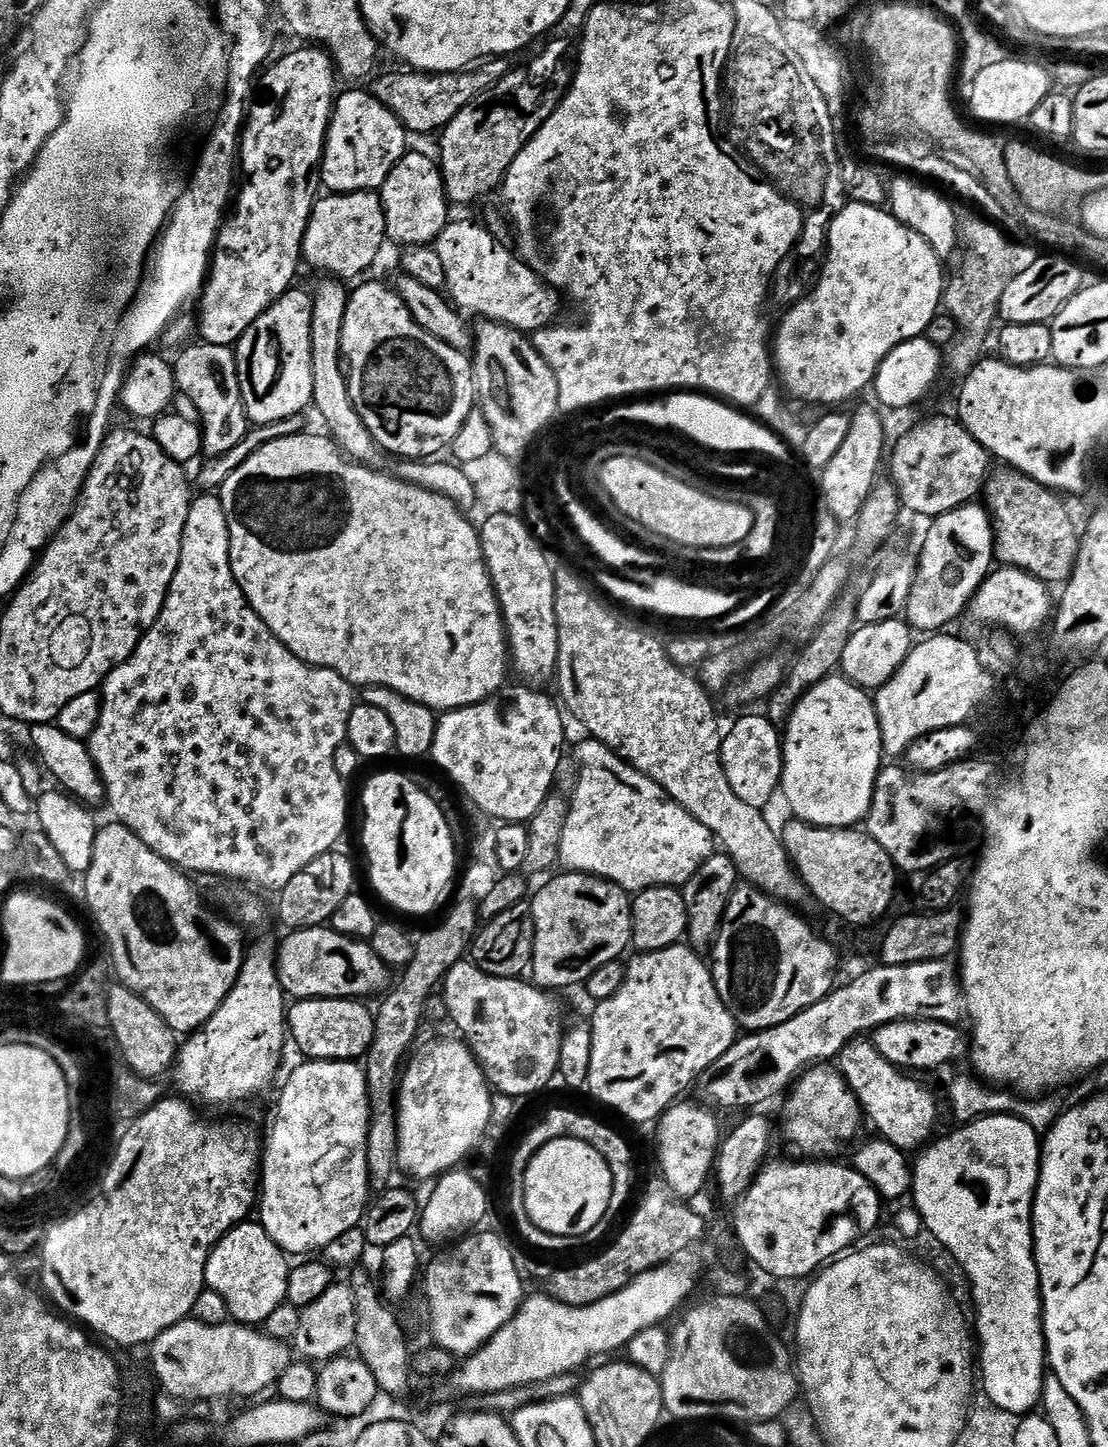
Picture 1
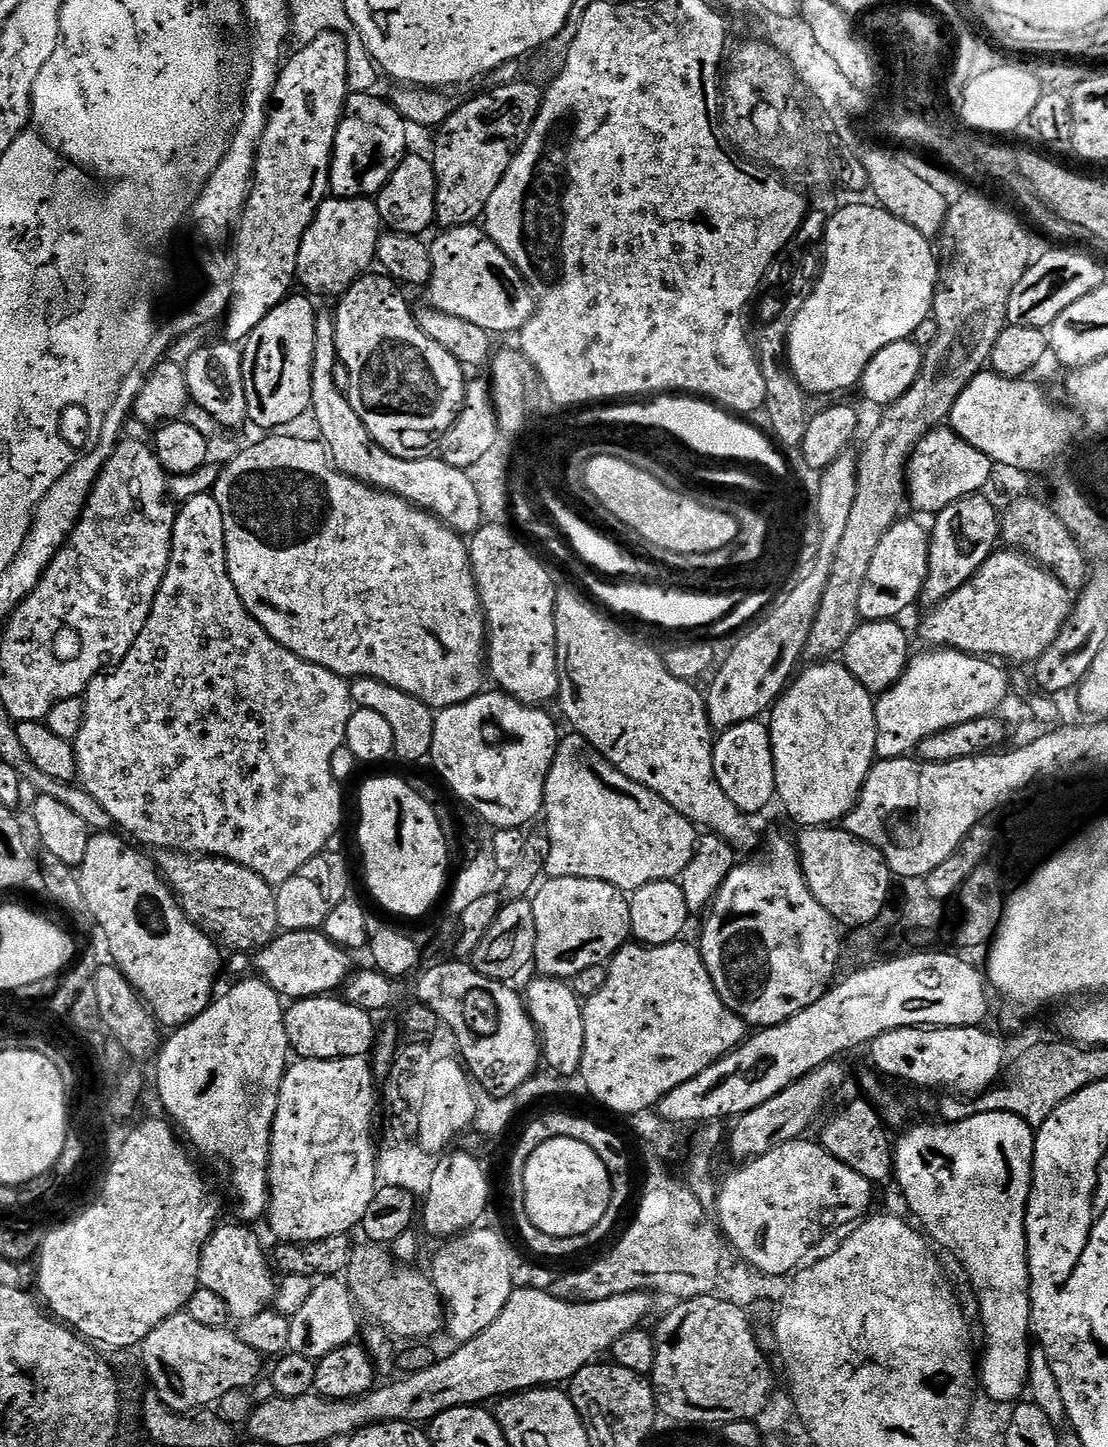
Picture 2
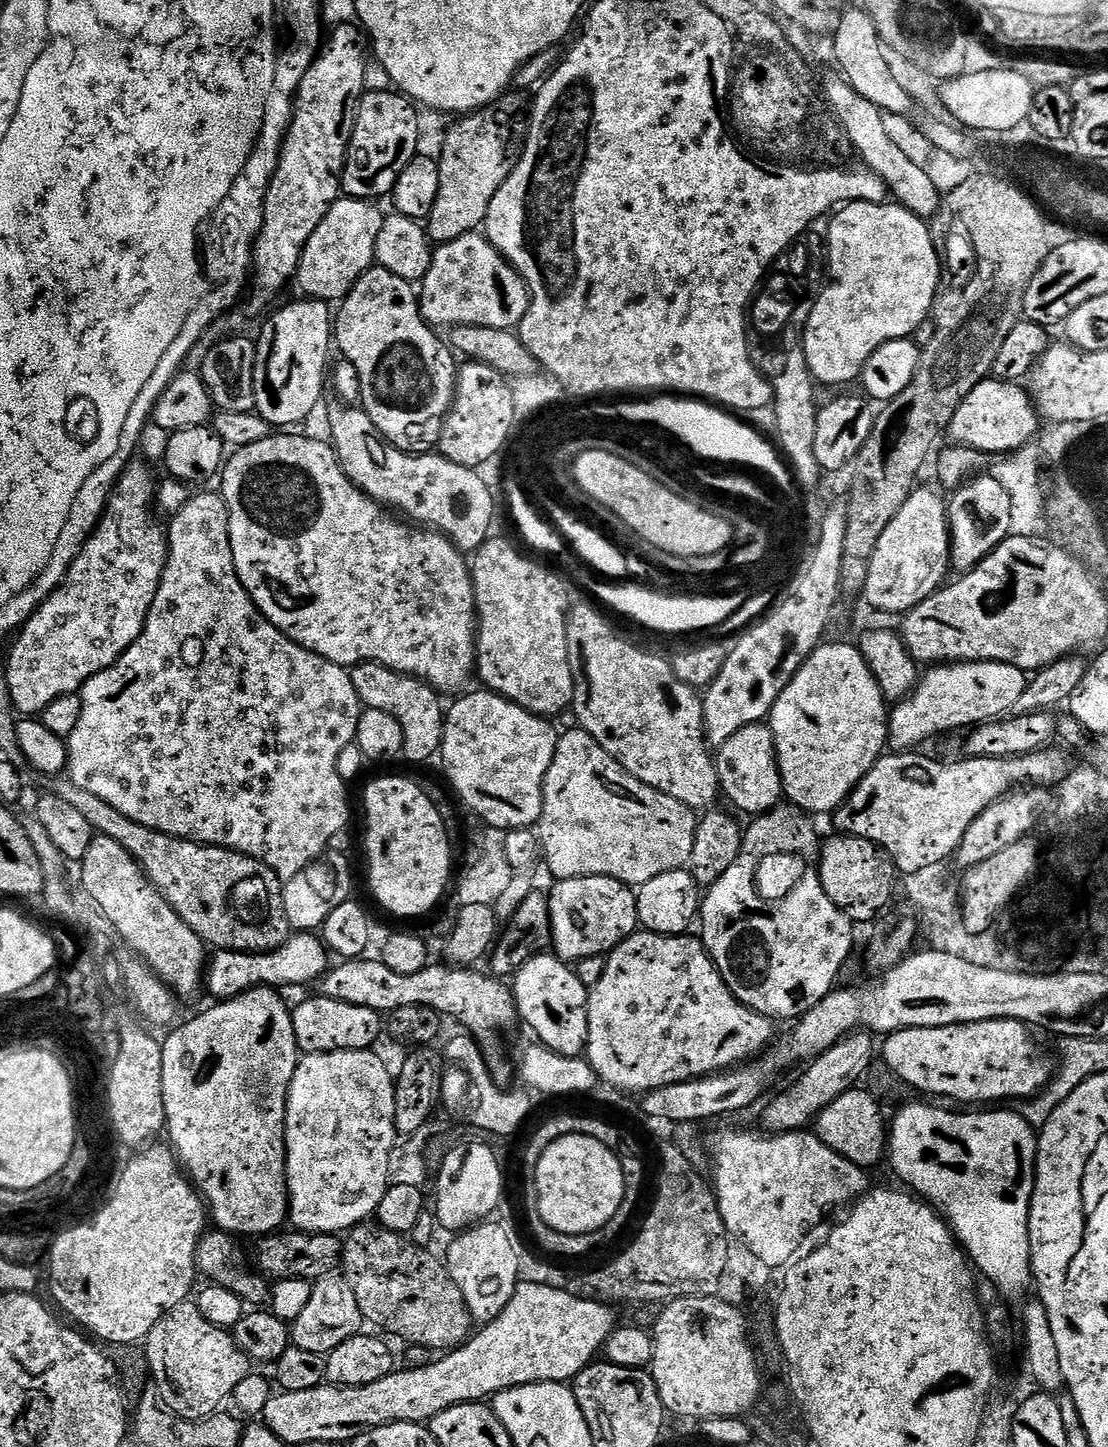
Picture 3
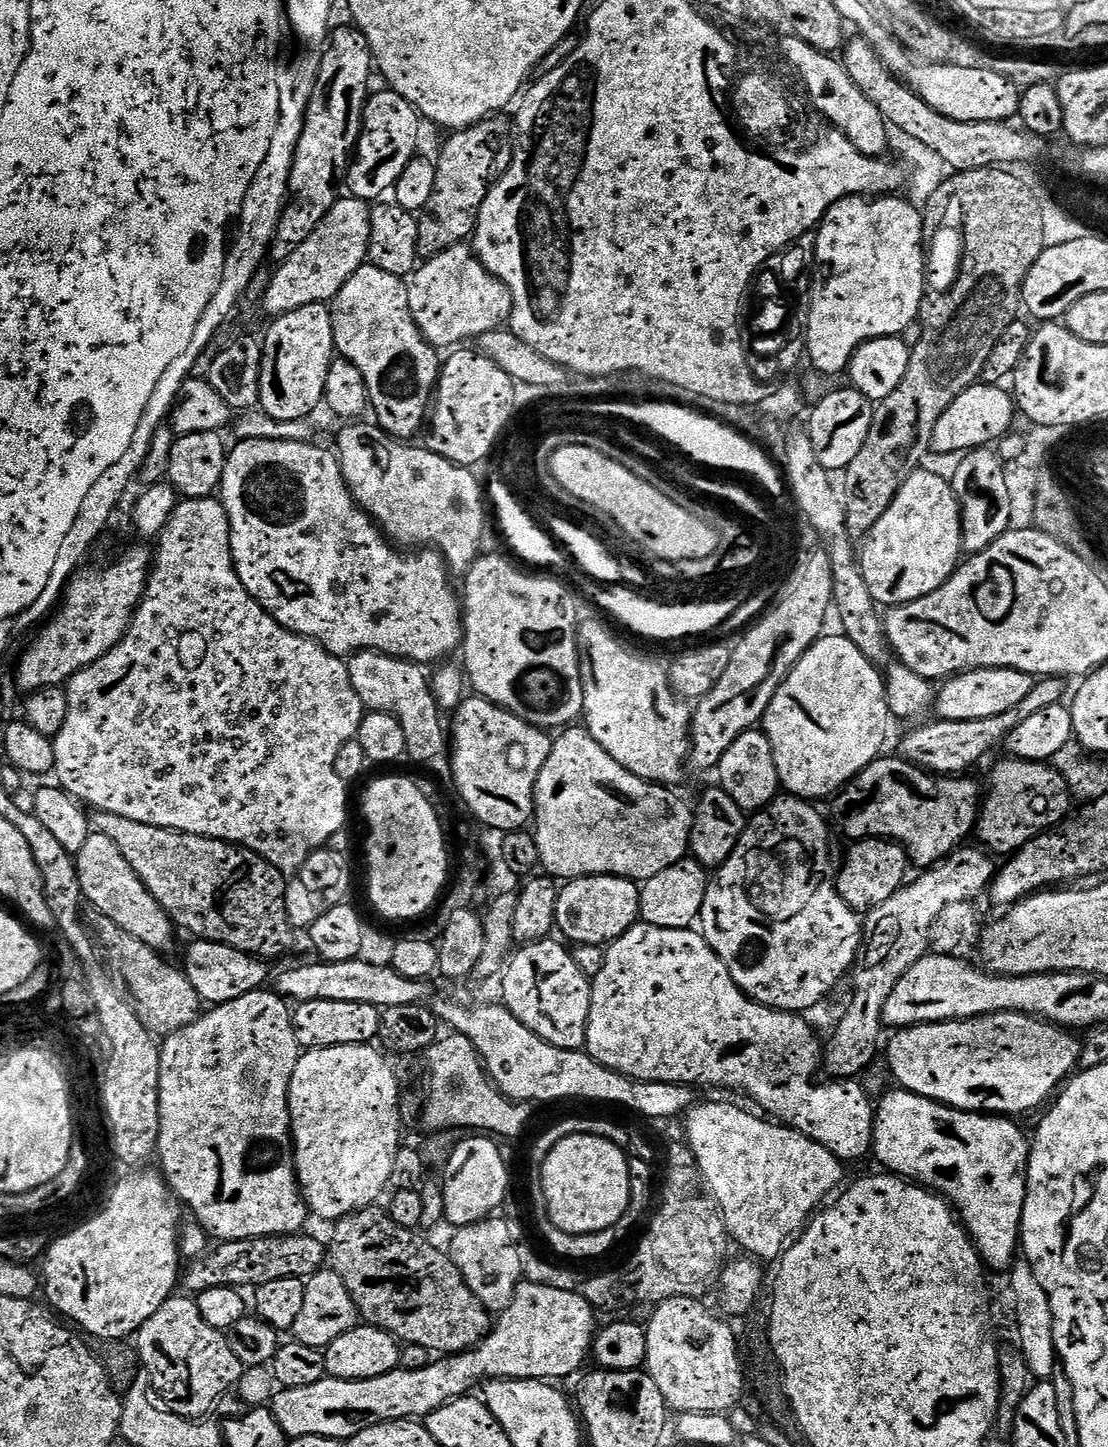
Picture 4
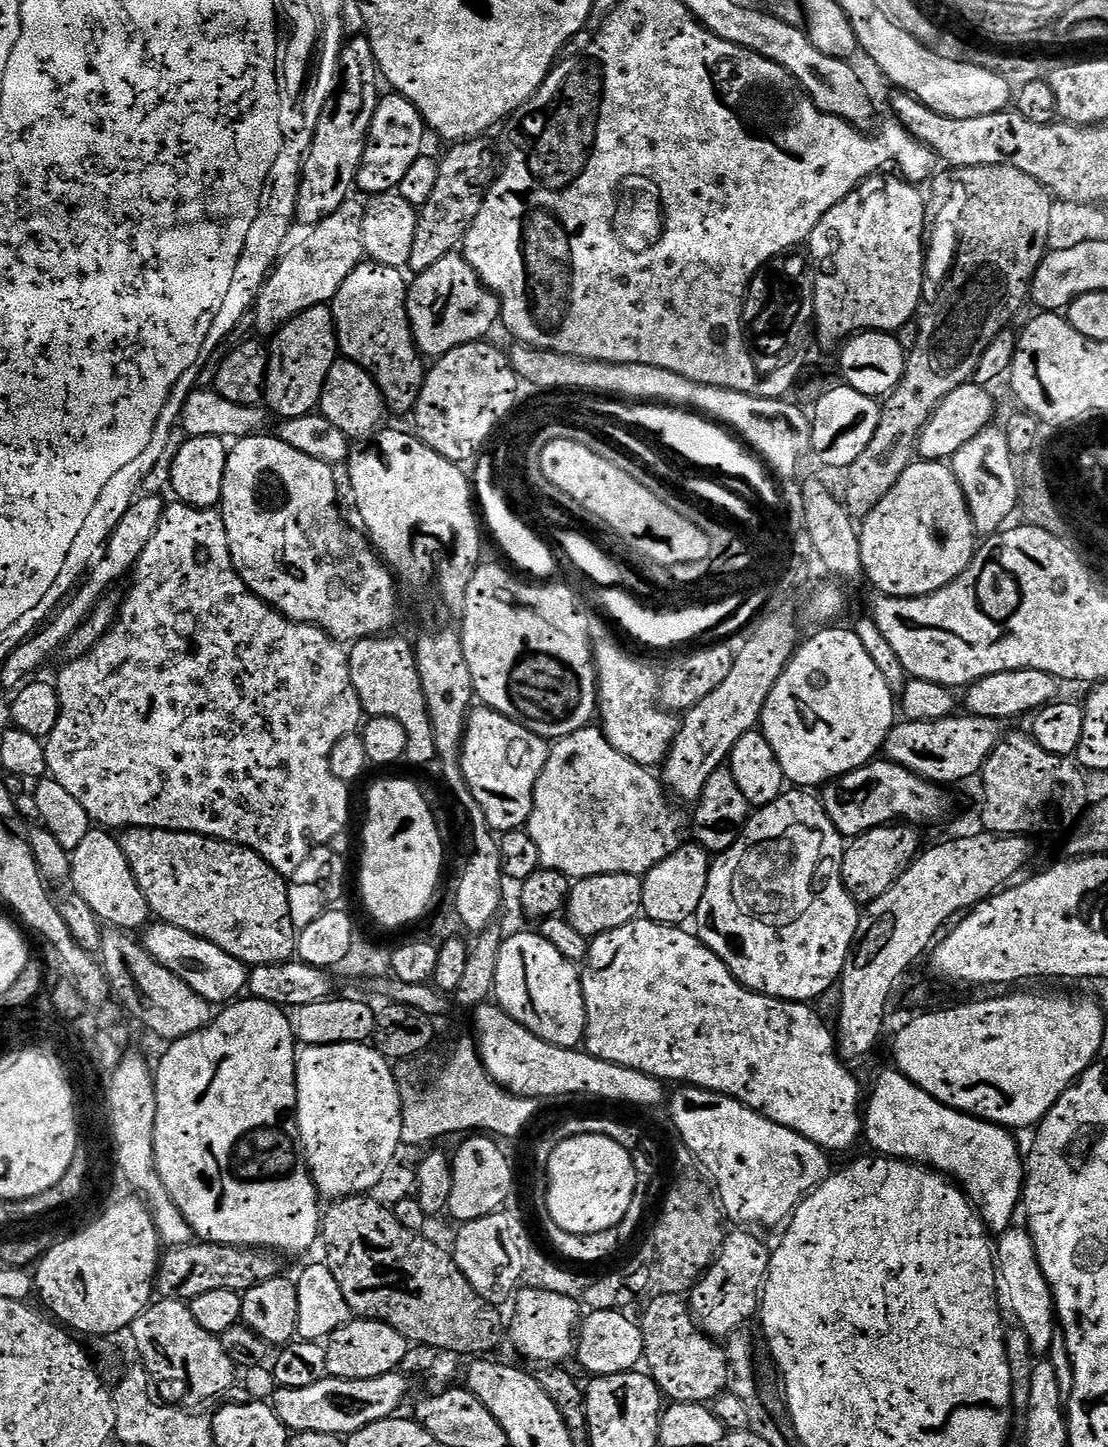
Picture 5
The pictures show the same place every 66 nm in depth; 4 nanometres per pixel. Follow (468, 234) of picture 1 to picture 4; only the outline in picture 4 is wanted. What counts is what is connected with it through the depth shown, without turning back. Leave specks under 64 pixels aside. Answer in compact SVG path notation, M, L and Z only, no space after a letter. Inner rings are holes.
M467 243L455 244L453 248L442 250L442 254L427 257L412 272L407 285L414 322L429 344L441 349L451 349L468 342L471 336L479 338L493 332L495 328L507 325L512 314L510 290L499 276L486 270Z

